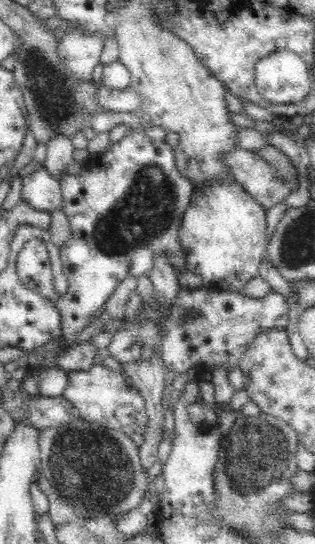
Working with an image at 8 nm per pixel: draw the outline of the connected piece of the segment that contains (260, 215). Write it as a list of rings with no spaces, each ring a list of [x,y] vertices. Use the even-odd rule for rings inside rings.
[[[211,179],[194,185],[177,230],[185,267],[213,289],[241,294],[245,285],[259,275],[268,244],[267,212],[236,180]]]

